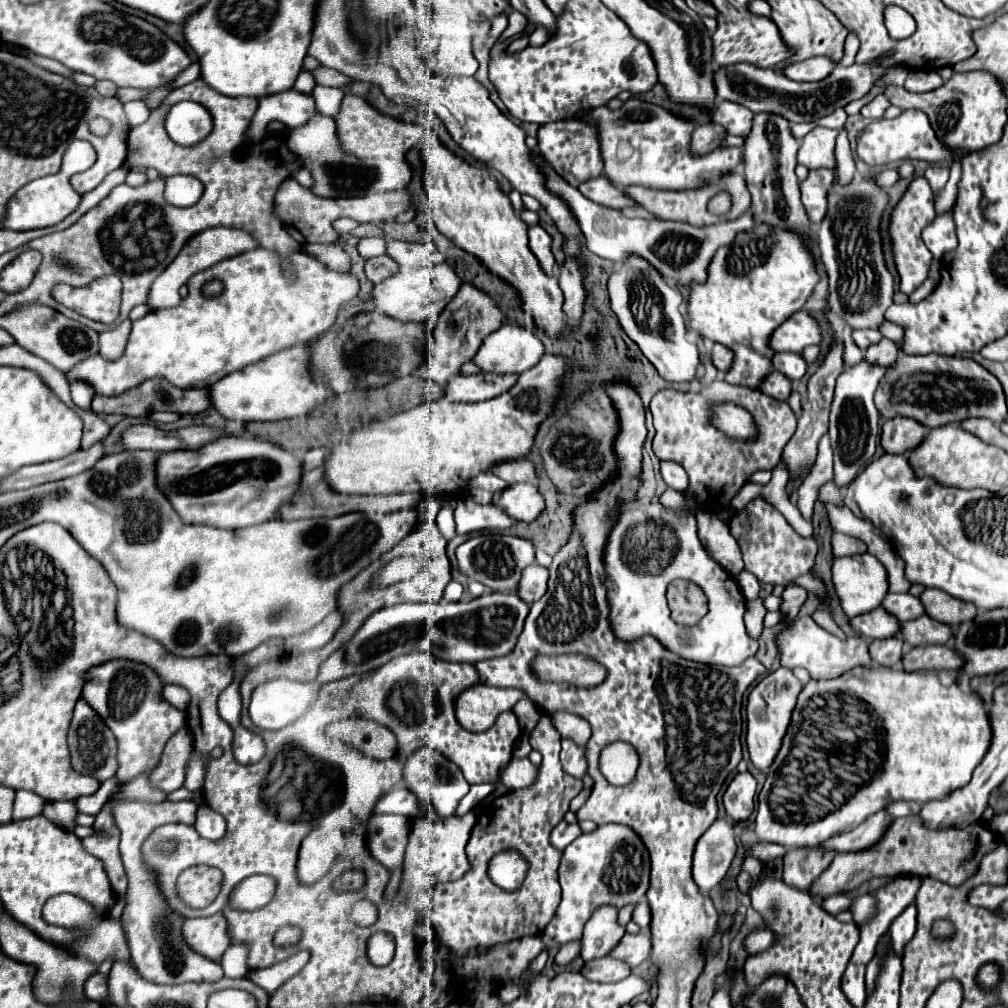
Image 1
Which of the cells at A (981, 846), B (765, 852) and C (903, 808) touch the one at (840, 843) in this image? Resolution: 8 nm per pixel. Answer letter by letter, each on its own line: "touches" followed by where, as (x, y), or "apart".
A: touches (869, 845)
B: apart
C: touches (888, 814)

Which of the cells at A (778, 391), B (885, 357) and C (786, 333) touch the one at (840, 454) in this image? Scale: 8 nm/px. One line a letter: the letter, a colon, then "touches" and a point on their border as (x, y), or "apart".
A: apart
B: touches (872, 364)
C: apart

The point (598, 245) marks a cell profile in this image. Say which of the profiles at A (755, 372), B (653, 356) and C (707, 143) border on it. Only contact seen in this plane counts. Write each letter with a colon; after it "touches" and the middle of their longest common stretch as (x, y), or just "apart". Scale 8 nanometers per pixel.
A: touches (714, 254)
B: touches (652, 265)
C: apart

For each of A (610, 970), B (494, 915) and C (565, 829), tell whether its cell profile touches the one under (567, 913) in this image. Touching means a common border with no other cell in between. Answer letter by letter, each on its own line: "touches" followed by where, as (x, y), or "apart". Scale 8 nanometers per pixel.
A: apart
B: touches (561, 892)
C: touches (571, 841)

